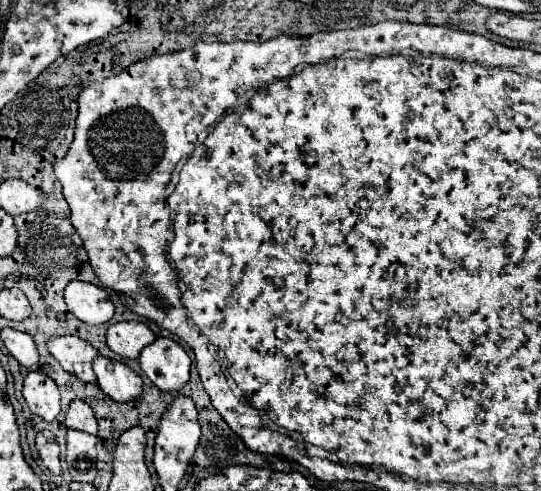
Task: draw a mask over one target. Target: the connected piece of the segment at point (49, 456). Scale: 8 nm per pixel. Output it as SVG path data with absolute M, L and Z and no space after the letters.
M39 431L37 433L37 451L45 467L53 473L61 473L59 465L59 445L55 441L55 435L51 431Z

